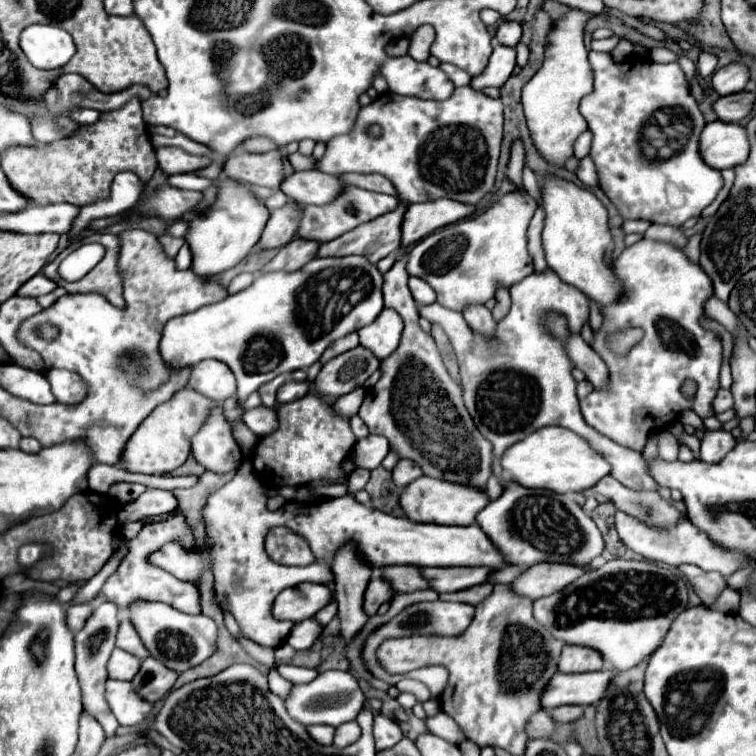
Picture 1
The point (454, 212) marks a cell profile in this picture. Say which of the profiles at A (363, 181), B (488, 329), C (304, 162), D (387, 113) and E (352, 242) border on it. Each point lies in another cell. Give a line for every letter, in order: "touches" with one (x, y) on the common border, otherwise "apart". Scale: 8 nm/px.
A: apart
B: apart
C: apart
D: touches (443, 197)
E: touches (400, 225)

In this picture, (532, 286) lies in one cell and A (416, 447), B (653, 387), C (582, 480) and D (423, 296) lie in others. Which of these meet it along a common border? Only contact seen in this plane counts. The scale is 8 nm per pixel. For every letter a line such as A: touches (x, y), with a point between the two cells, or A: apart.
A: touches (474, 421)
B: touches (604, 434)
C: touches (568, 430)
D: touches (427, 304)

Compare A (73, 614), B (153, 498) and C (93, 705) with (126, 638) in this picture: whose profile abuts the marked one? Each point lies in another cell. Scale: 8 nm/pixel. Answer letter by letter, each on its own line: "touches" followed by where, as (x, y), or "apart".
A: apart
B: apart
C: touches (116, 633)

